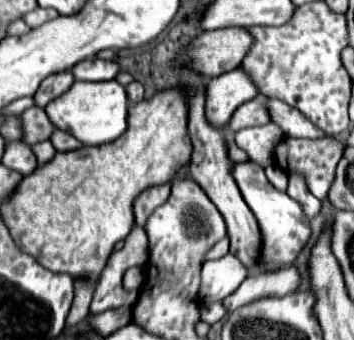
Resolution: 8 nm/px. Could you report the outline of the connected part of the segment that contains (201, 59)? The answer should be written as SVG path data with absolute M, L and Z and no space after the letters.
M244 27L204 31L188 45L190 67L204 77L218 77L236 69L254 45L254 37Z

